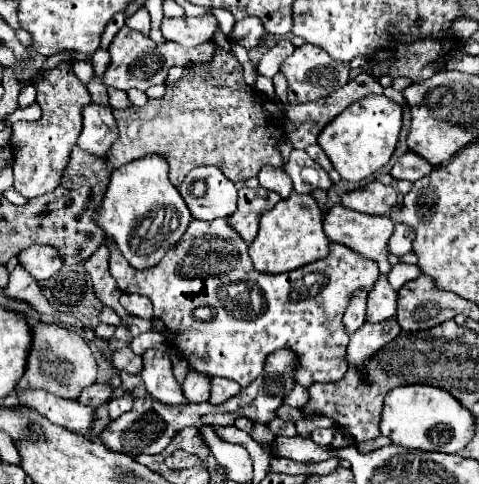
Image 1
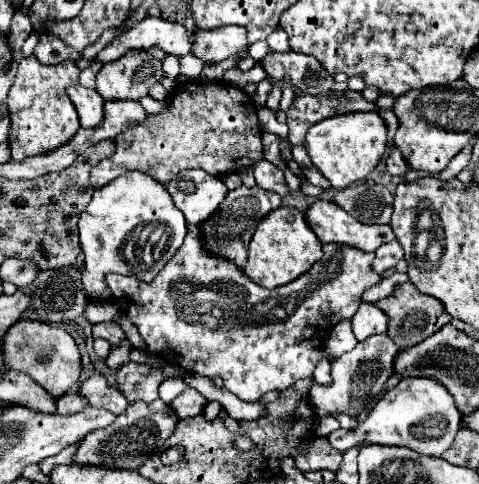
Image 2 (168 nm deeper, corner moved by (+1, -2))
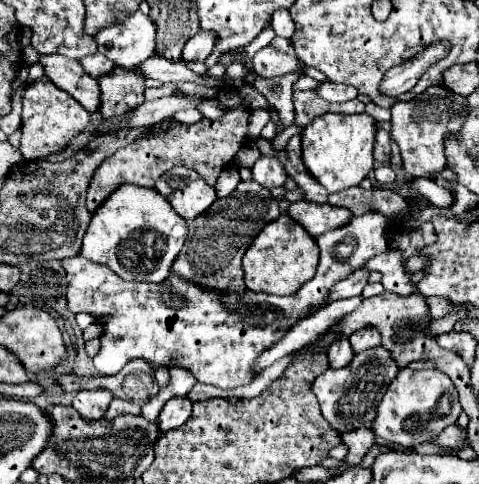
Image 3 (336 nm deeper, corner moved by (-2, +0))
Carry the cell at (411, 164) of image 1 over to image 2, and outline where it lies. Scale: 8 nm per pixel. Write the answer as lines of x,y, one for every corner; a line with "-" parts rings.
397,148
389,152
389,156
385,158
385,166
387,166
387,172
393,176
403,176
407,172
407,164

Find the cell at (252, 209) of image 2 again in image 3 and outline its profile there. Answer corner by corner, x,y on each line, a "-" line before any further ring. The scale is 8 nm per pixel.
254,180
240,182
238,188
226,196
218,198
200,218
188,222
188,242
176,258
172,272
196,280
200,286
220,288
220,290
244,290
244,270
242,256
252,244
250,238
256,238
260,230
280,216
280,206
272,198
270,190
256,184

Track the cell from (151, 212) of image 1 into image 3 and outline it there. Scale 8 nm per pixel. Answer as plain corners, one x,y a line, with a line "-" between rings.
126,184
114,190
114,194
92,214
80,254
88,260
106,264
120,278
162,282
170,274
170,268
186,242
186,234
186,220
168,206
168,200
164,200
162,194
156,194
156,188

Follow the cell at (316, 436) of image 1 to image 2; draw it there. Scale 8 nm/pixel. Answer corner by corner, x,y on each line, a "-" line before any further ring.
409,376
381,396
377,406
367,414
363,424
355,428
355,432
341,428
331,432
327,438
339,452
347,452
361,442
369,442
385,446
405,446
419,454
441,456
453,444
459,422
461,414
457,412
455,400
453,396
449,396
447,388
441,382
423,376

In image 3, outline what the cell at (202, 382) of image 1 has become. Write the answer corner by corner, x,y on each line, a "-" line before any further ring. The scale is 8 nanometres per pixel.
170,398
160,412
158,426
162,432
178,428
190,418
190,414
192,414
192,400
190,398

